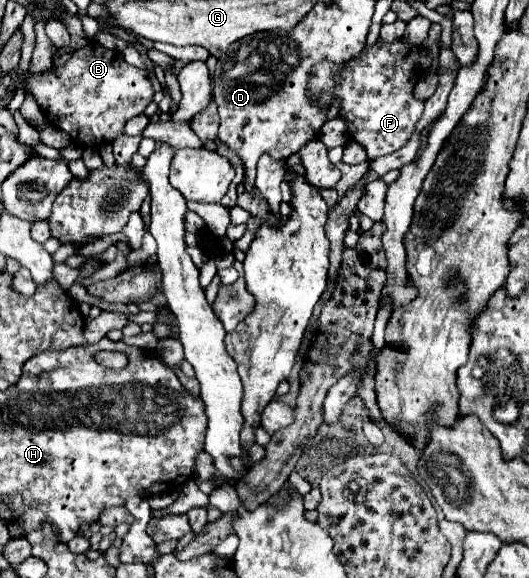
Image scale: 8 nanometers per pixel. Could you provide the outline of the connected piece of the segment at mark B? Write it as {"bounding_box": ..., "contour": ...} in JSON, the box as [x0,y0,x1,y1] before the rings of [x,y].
{"bounding_box":[22,41,154,147],"contour":[[[96,41],[74,51],[66,67],[40,75],[22,75],[26,89],[36,97],[48,123],[66,131],[80,147],[112,143],[124,133],[128,119],[144,113],[152,103],[154,89],[146,69],[132,67],[124,61],[120,51],[110,51]]]}

